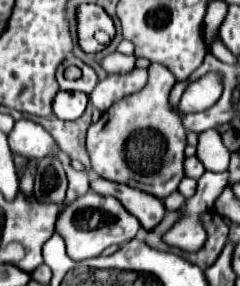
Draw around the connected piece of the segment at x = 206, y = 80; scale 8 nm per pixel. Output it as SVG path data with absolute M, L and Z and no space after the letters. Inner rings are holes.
M151 63L147 85L137 95L131 95L129 99L123 99L121 103L109 107L101 115L101 119L89 127L87 151L91 157L91 169L99 177L137 187L159 199L165 199L177 189L177 185L185 177L183 149L187 145L181 115L185 115L187 111L201 111L217 103L223 93L223 75L213 71L193 81L191 87L185 89L185 95L179 101L177 109L169 105L169 91L175 81L177 79L165 65Z

